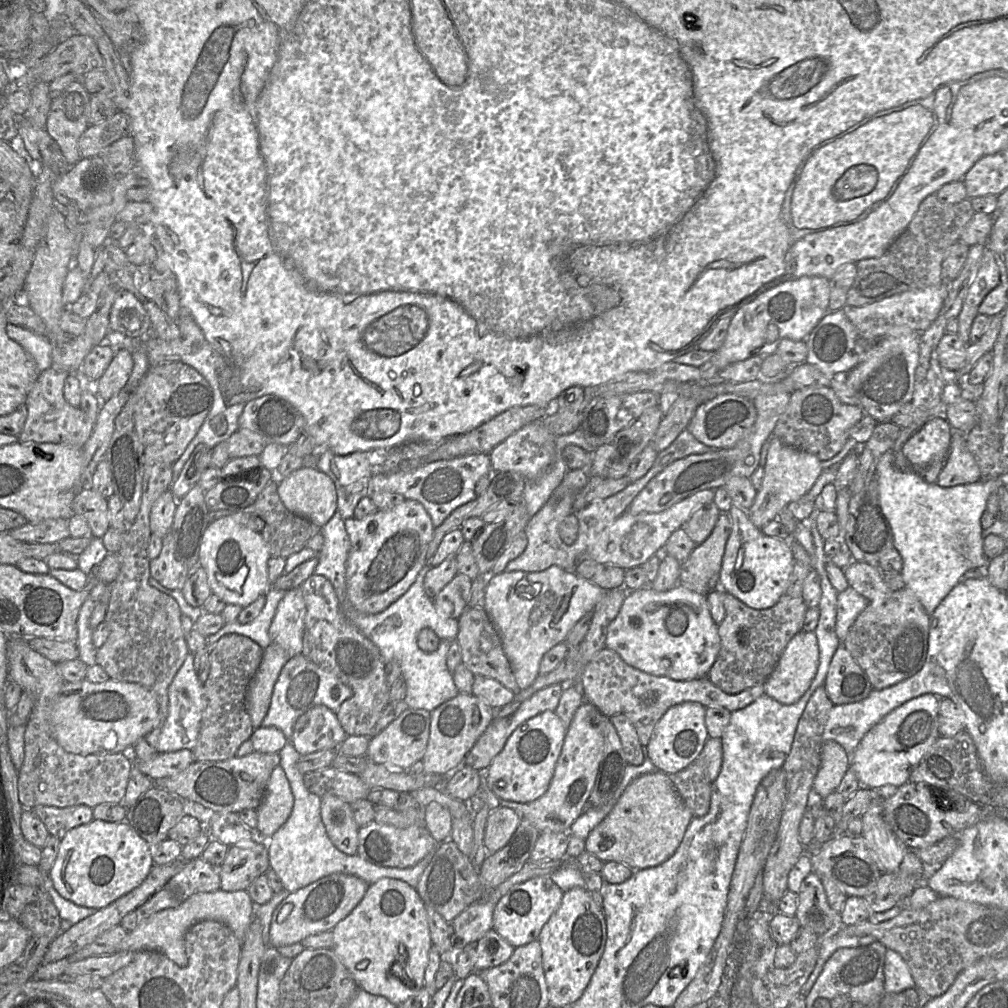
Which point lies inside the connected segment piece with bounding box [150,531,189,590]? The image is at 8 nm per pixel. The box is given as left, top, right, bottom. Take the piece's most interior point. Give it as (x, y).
(166, 569)

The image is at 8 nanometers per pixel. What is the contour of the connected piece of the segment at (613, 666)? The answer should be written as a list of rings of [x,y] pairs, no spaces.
[[[603,647],[584,666],[579,676],[579,683],[585,700],[597,707],[602,714],[607,717],[623,714],[629,718],[643,747],[647,747],[657,722],[674,705],[697,702],[705,708],[720,706],[733,712],[745,708],[765,694],[763,685],[757,685],[733,695],[723,692],[708,677],[676,681],[647,674],[628,665],[617,652],[607,647]]]

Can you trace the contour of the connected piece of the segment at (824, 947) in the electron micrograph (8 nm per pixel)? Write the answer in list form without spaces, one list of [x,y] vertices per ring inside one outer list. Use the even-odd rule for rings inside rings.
[[[842,931],[838,932],[835,935],[828,935],[827,937],[819,938],[819,955],[816,962],[816,965],[808,978],[807,982],[802,987],[802,993],[806,996],[813,985],[815,984],[817,978],[821,974],[824,965],[828,959],[833,955],[835,951],[840,948],[855,948],[860,946],[859,942],[860,937],[848,936]]]

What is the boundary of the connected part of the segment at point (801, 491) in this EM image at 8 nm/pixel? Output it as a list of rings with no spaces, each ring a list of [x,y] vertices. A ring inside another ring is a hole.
[[[771,436],[770,448],[764,465],[764,478],[757,492],[748,517],[759,529],[777,519],[779,512],[791,502],[807,494],[822,473],[821,461],[813,454],[784,444],[778,437]]]

